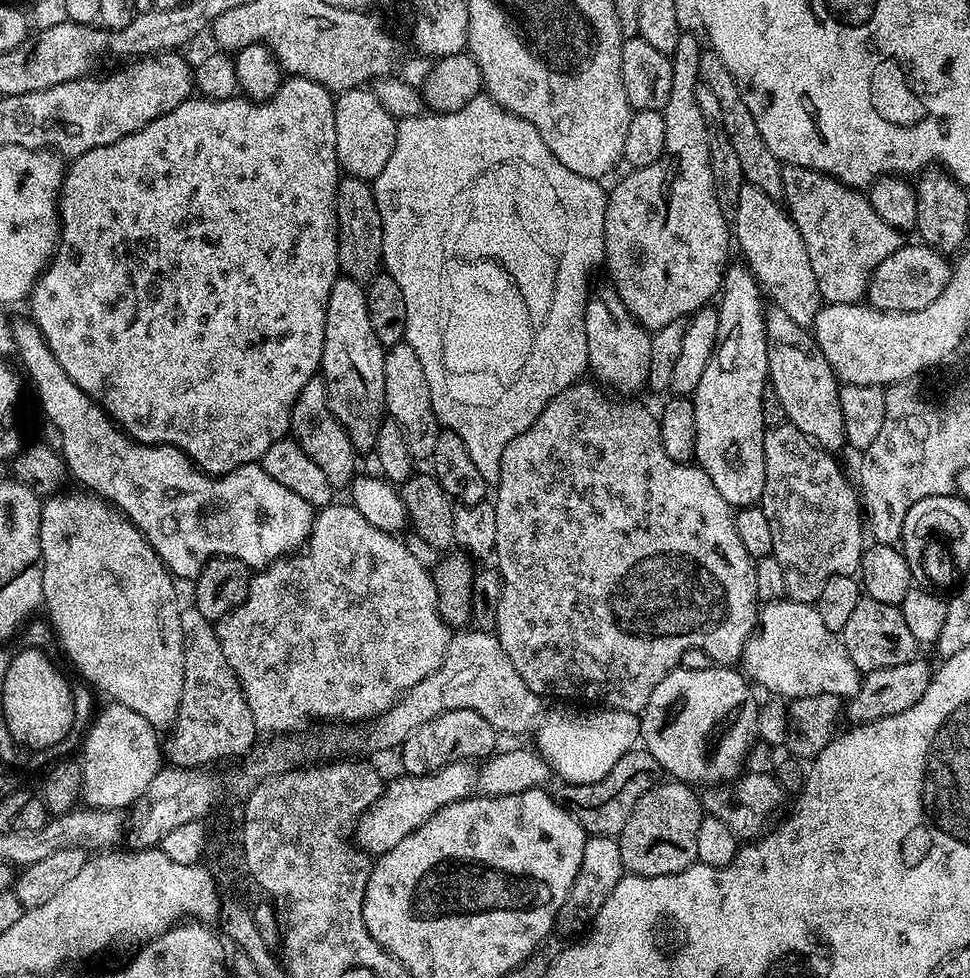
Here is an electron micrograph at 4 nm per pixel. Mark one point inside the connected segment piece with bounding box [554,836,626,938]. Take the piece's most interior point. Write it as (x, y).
(602, 867)

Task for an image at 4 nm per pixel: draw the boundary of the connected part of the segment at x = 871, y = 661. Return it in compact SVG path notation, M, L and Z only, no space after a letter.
M862 598L858 606L854 606L842 633L842 643L850 662L854 662L862 674L882 670L886 666L902 666L918 656L916 639L914 634L910 634L899 607L867 598Z

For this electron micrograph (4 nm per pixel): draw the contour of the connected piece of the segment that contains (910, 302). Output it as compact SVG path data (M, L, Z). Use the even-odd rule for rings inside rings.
M923 242L905 243L890 258L883 260L874 270L868 283L866 300L880 312L913 312L922 310L934 302L946 290L952 277L952 268L945 257Z

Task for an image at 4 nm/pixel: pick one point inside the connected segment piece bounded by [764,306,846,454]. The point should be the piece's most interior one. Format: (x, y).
(809, 393)

